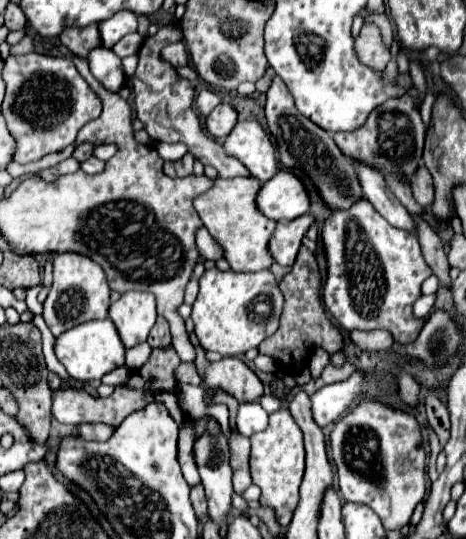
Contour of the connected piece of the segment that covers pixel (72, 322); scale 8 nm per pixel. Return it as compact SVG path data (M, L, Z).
M63 251L53 259L53 283L51 291L43 303L43 319L51 333L59 337L61 333L93 319L105 319L109 309L109 285L105 271L85 255L75 255L75 251Z

